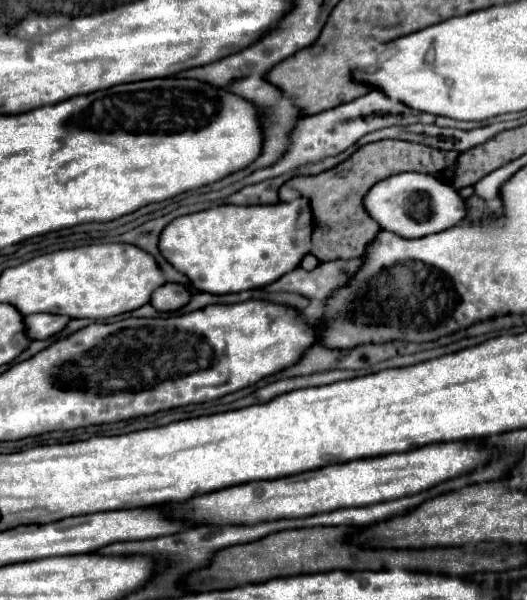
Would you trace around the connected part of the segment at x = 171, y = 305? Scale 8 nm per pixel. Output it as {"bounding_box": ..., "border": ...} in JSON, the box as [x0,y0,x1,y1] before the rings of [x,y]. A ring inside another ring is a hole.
{"bounding_box":[150,283,190,311],"border":[[[166,283],[164,287],[158,287],[152,293],[150,305],[158,311],[176,311],[176,309],[184,307],[188,301],[190,301],[188,287],[184,287],[180,283]]]}

